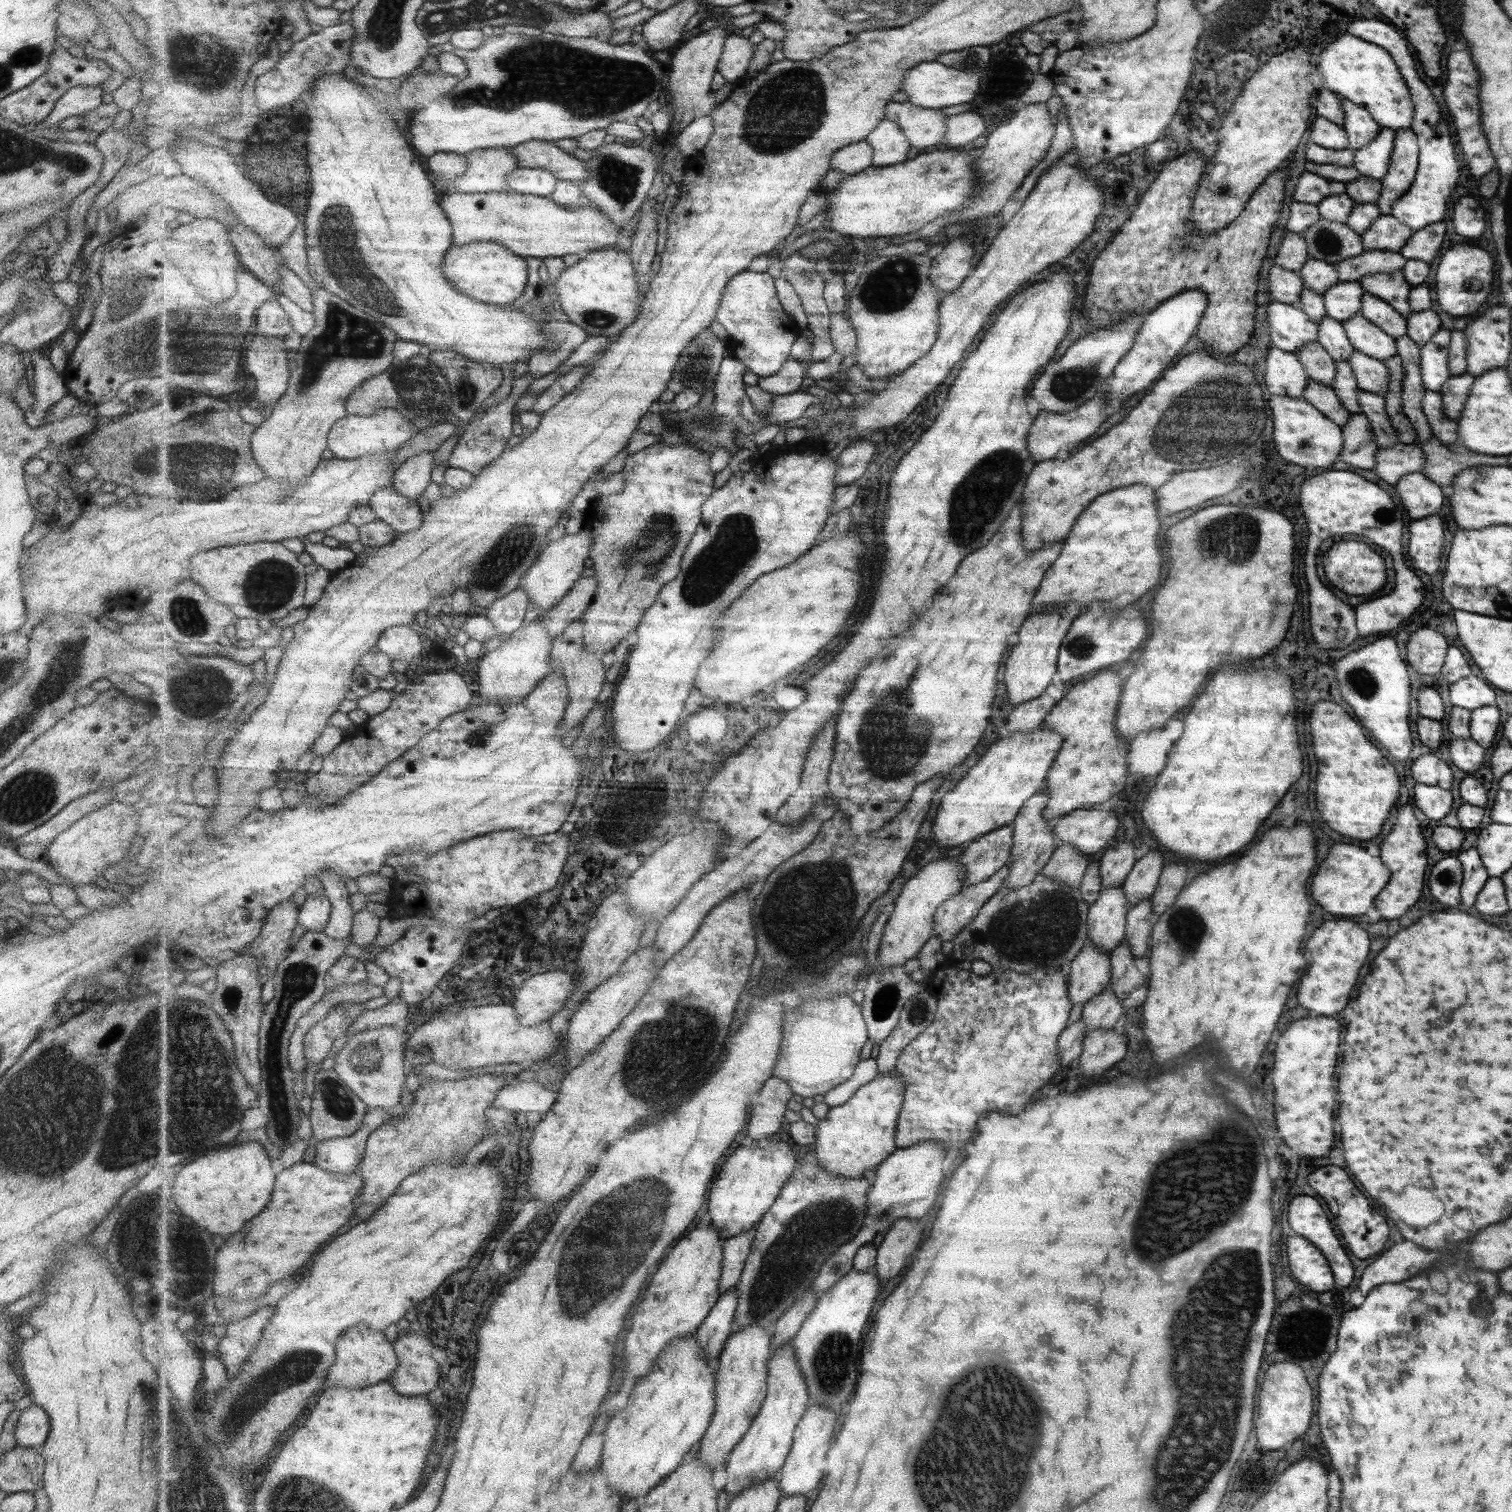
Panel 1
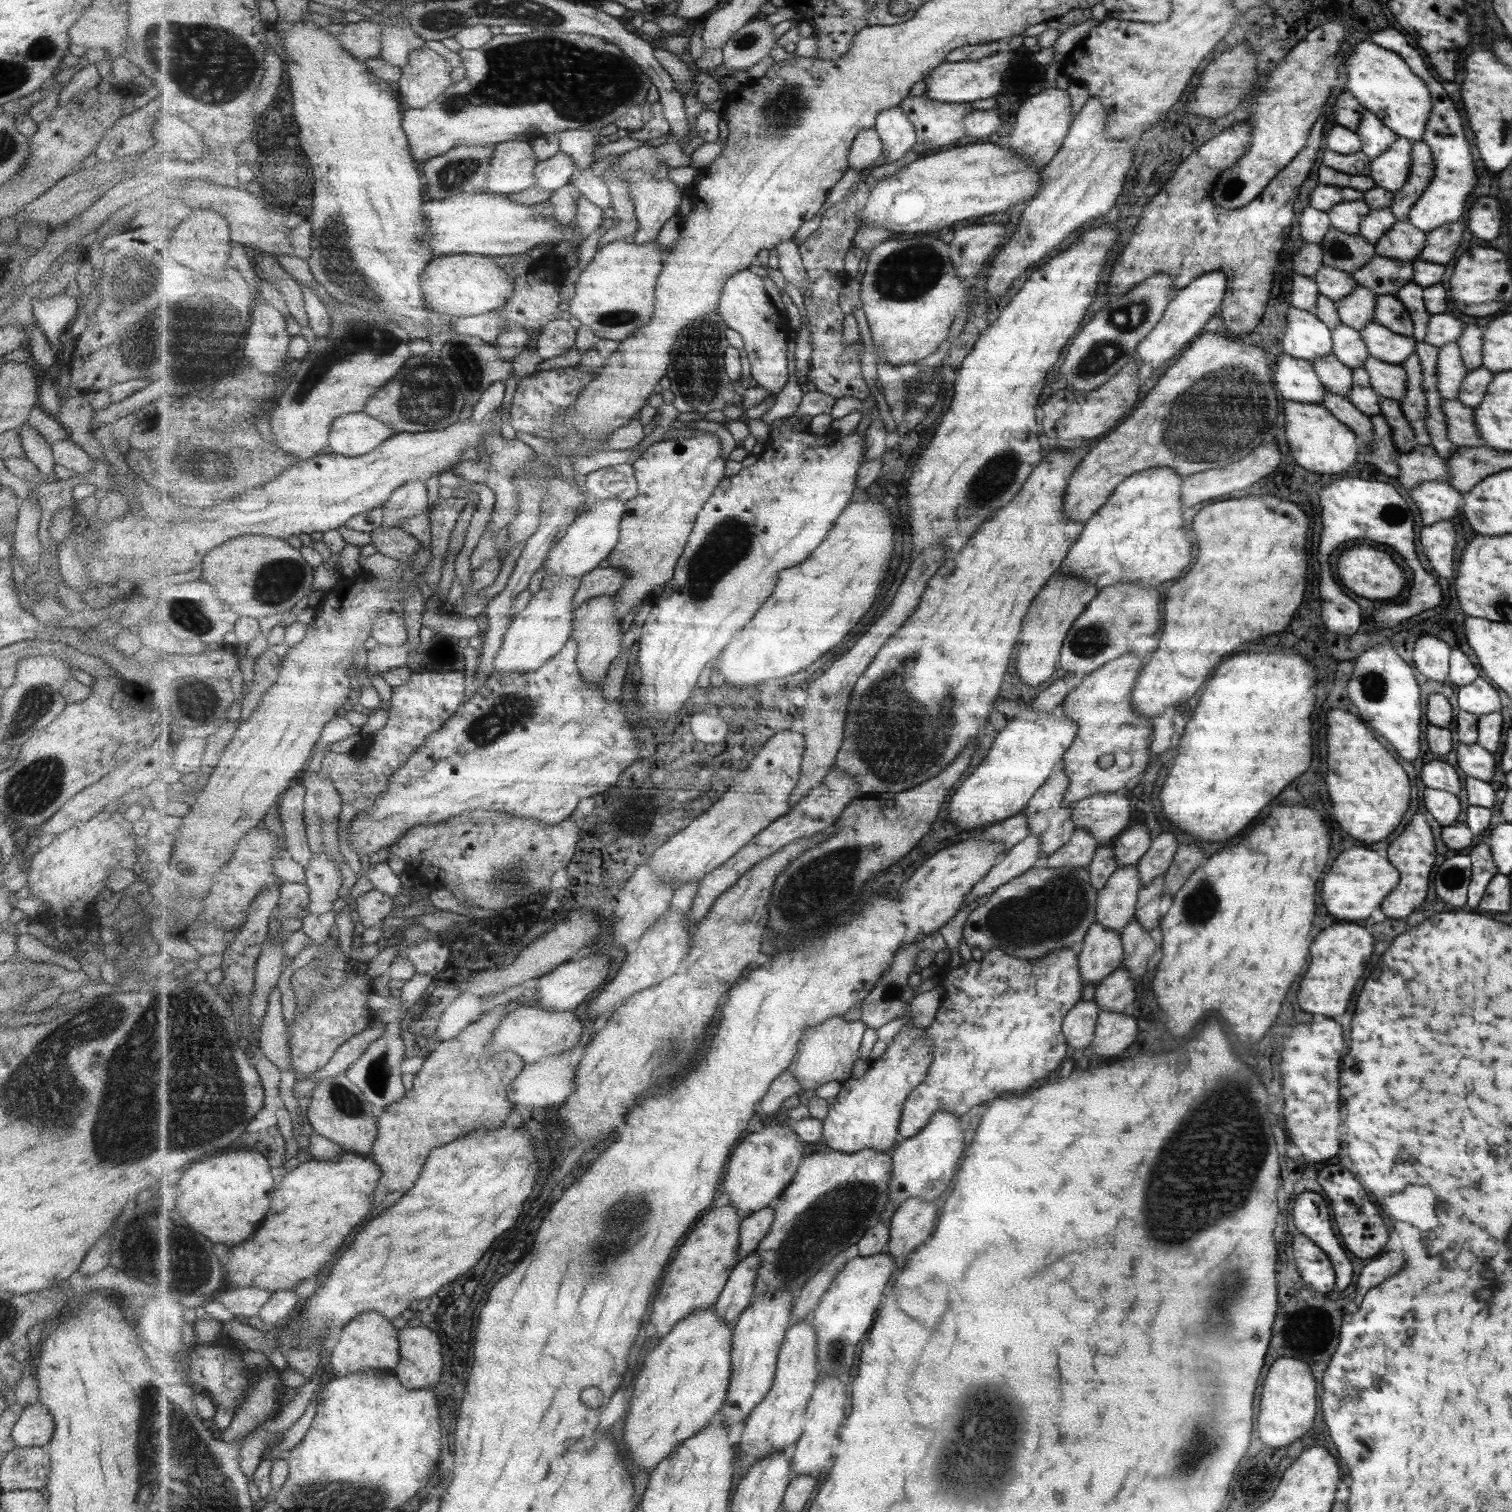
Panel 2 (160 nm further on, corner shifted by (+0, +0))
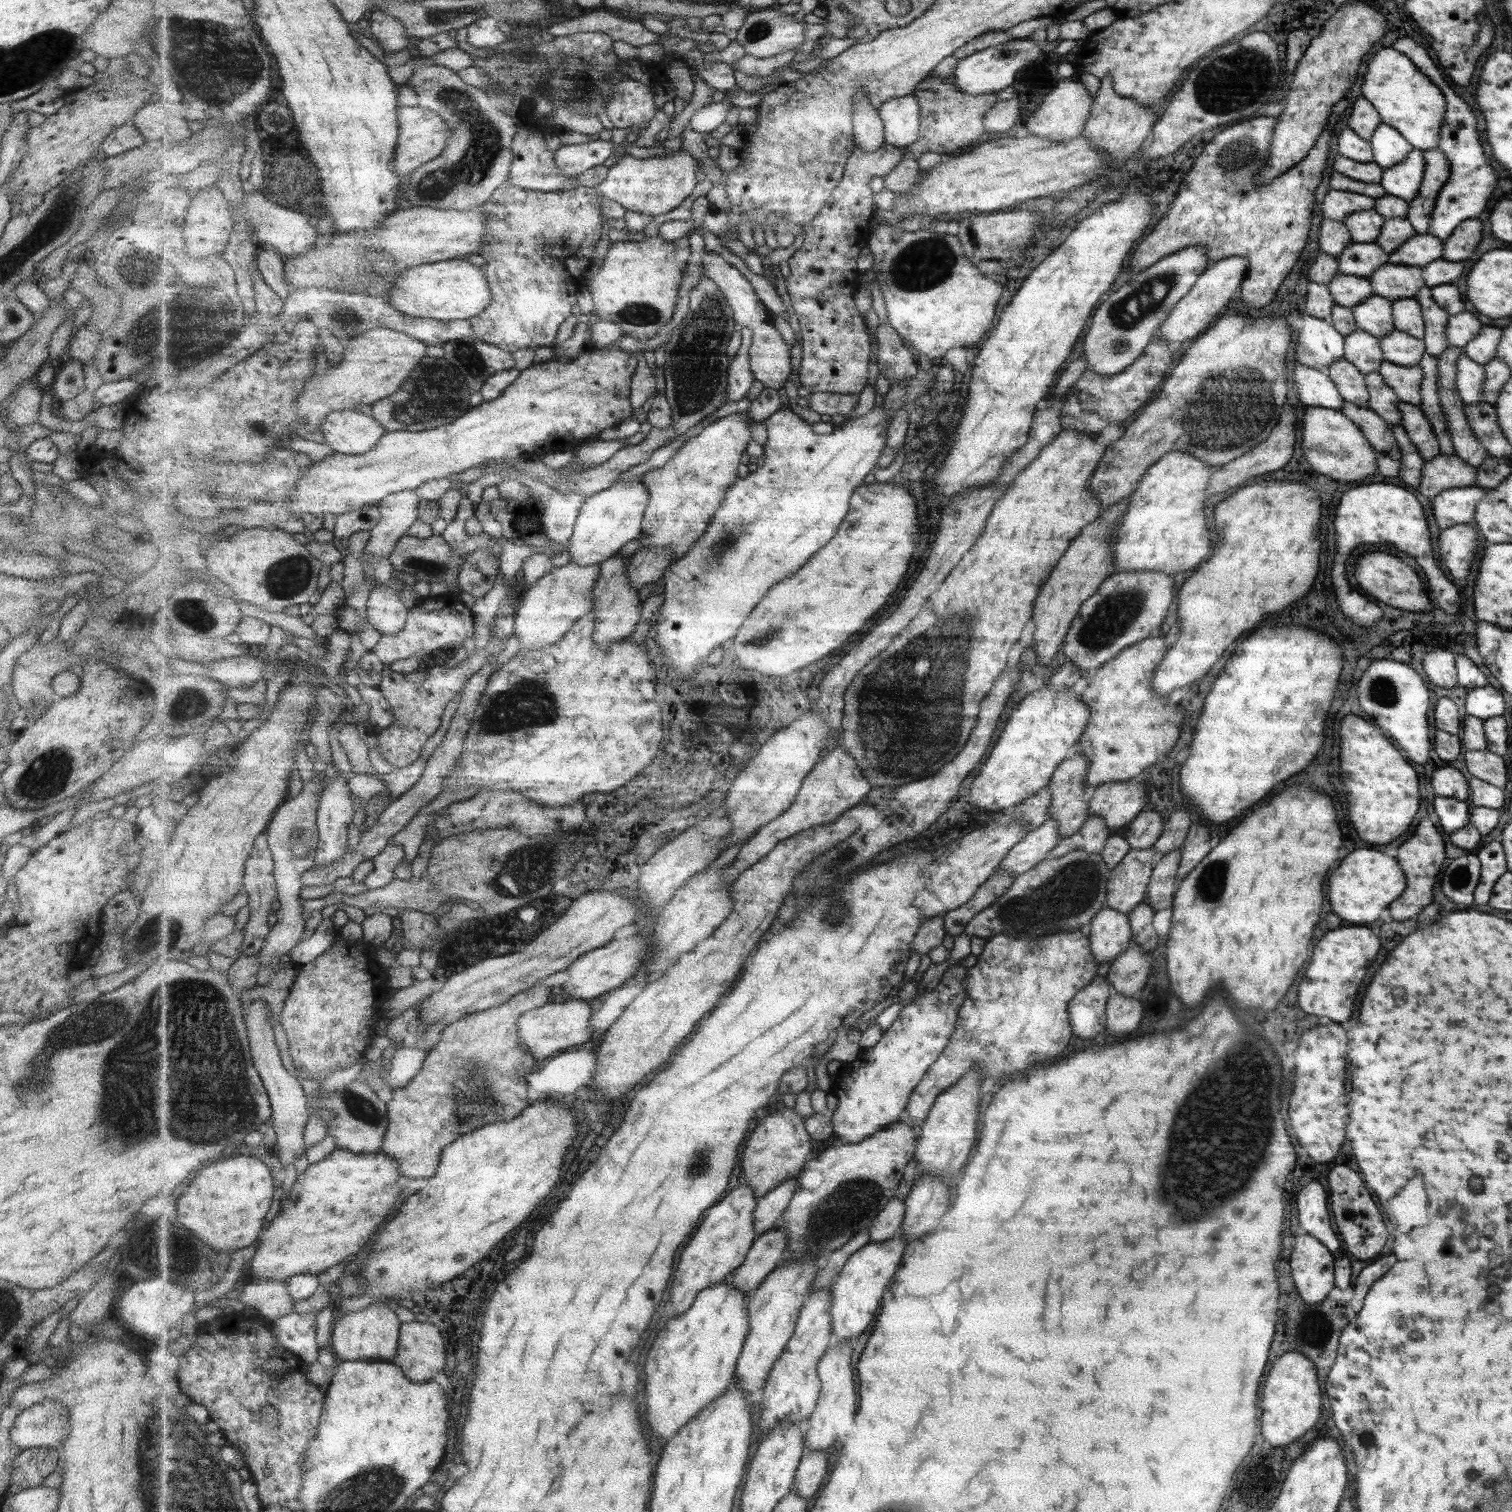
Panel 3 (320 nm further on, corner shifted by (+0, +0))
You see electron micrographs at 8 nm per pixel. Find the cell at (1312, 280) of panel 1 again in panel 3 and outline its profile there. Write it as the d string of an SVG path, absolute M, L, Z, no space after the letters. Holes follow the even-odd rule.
M1345 274L1334 276L1328 289L1334 304L1350 309L1375 294L1369 280Z

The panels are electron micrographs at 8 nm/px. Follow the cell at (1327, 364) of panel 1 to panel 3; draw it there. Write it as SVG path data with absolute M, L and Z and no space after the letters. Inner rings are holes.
M1340 358L1326 370L1345 402L1368 408L1368 388L1365 375L1352 363Z

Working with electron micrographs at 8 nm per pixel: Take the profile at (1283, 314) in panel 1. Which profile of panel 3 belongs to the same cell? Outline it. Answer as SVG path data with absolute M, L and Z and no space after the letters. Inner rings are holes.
M1303 315L1298 341L1295 343L1295 363L1326 371L1333 362L1344 358L1344 336L1323 319Z

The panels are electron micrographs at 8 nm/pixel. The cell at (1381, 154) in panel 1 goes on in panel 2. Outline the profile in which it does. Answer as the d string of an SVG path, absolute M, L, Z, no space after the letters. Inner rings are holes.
M1398 136L1394 144L1370 162L1369 178L1375 187L1395 193L1407 181L1412 143Z

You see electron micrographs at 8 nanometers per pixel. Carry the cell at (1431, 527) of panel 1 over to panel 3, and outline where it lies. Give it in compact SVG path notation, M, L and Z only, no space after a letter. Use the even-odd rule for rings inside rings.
M1473 524L1441 529L1437 537L1440 561L1452 577L1465 578L1477 552L1478 532Z

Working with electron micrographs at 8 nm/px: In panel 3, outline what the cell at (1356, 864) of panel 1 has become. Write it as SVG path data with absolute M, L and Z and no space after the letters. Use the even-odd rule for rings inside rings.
M1367 848L1353 850L1329 878L1331 910L1341 920L1347 920L1351 924L1367 924L1377 920L1379 912L1385 910L1387 904L1397 896L1401 896L1403 890L1405 878L1395 858L1387 858L1385 854Z

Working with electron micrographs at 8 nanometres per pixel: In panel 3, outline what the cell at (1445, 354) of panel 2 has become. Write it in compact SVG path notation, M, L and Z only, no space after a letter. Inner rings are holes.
M1465 353L1456 362L1456 389L1464 404L1481 402L1484 365L1472 361Z

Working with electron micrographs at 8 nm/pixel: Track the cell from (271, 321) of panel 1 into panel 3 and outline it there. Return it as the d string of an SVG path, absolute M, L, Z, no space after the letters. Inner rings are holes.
M260 248L257 253L257 266L266 278L267 284L271 286L280 297L285 300L290 294L290 286L286 282L284 267L285 257L279 251L271 248Z

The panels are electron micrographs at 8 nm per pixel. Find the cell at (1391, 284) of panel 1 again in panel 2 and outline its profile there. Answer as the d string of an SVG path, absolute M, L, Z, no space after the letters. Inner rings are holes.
M1408 282L1398 290L1393 296L1397 297L1403 306L1408 310L1414 325L1414 334L1412 338L1415 341L1421 342L1425 340L1425 333L1427 333L1427 323L1429 322L1430 314L1427 312L1423 304L1422 292L1418 284Z

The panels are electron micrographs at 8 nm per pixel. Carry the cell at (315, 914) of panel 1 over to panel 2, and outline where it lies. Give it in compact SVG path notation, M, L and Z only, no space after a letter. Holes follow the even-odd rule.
M313 854L306 877L311 895L309 914L329 912L343 886L338 864L326 854Z

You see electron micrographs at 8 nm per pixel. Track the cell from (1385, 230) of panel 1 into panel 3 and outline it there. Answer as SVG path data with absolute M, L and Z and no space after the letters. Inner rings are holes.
M1416 234L1408 238L1388 257L1389 264L1419 267L1422 269L1433 260L1442 258L1444 242L1431 234Z

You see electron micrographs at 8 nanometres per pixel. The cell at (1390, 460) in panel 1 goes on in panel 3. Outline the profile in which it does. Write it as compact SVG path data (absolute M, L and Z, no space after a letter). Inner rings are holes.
M1455 455L1434 456L1422 466L1421 482L1417 490L1427 498L1435 498L1448 488L1476 486L1476 468Z

